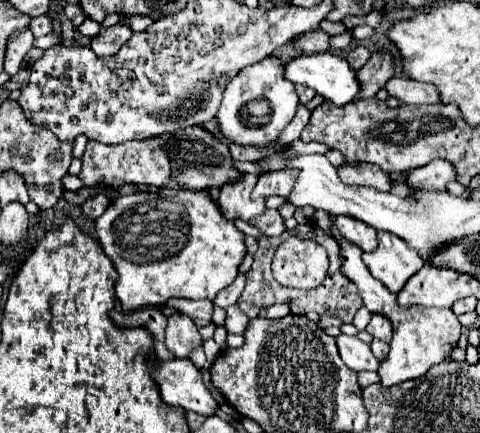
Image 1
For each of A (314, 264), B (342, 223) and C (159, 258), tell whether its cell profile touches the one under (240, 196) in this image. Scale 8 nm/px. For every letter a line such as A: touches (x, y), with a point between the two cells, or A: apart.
A: apart
B: apart
C: touches (222, 213)

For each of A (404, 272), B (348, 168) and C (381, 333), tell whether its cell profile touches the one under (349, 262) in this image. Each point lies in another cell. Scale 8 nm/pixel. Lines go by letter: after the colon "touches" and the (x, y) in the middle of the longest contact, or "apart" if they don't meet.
A: touches (376, 277)
B: apart
C: touches (390, 323)

